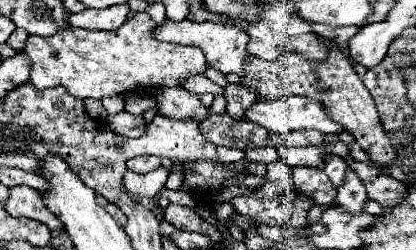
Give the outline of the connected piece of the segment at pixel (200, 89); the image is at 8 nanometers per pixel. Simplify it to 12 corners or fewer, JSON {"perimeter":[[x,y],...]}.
{"perimeter":[[189,76],[189,92],[223,96],[223,88],[205,76]]}

